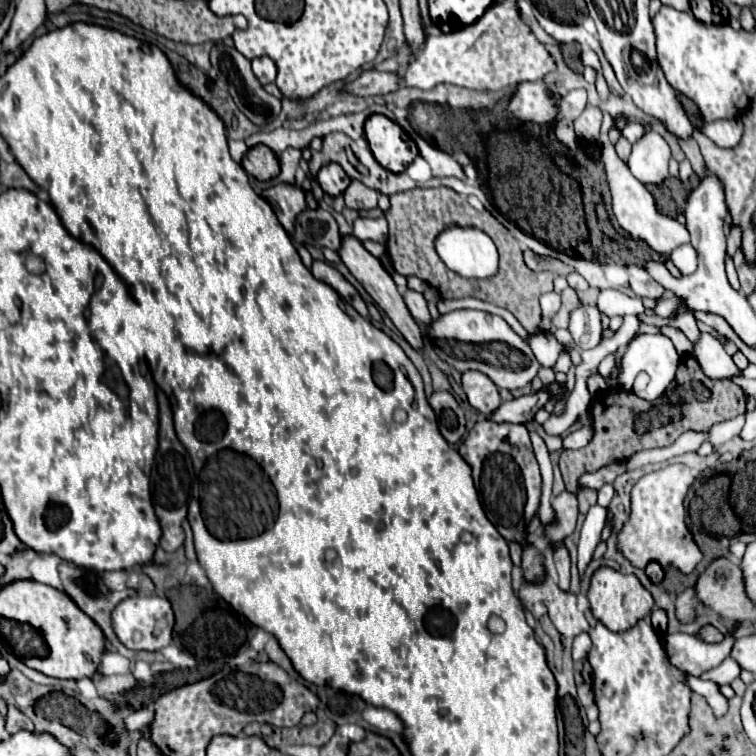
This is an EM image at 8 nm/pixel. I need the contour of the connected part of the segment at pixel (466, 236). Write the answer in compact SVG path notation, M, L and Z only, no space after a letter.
M448 226L436 242L442 262L464 278L490 278L498 272L498 250L492 238L472 226Z

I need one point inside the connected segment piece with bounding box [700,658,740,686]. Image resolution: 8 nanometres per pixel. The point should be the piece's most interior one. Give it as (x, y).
(724, 674)

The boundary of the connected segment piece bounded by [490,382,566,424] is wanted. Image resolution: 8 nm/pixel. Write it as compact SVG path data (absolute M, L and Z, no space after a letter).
M552 382L548 384L546 388L542 388L540 392L532 392L532 394L526 394L526 396L520 396L520 398L514 398L510 402L502 402L492 414L490 414L490 420L492 422L512 422L512 424L528 424L534 420L534 414L550 400L550 398L564 398L566 396L566 384L558 384L558 382Z

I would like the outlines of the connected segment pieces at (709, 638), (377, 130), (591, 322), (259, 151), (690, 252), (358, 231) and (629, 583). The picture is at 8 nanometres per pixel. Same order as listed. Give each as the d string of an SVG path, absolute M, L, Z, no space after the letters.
M708 624L708 626L702 626L702 628L700 628L698 638L704 640L704 642L722 642L722 640L724 640L724 634L722 634L718 628L714 628L714 626Z
M372 114L364 124L364 132L374 158L390 172L404 172L418 156L414 140L384 114Z
M590 304L578 306L578 308L570 314L568 330L570 330L570 334L572 334L574 344L580 346L582 350L588 350L588 348L598 346L598 342L600 342L600 332L602 332L598 308L596 308L596 306L590 306Z
M258 144L258 146L252 146L246 156L242 158L242 168L254 176L256 180L270 180L274 178L278 172L280 172L280 164L274 156L272 150L268 150L268 146L264 144Z
M684 244L684 246L678 246L676 250L674 250L674 266L682 272L682 276L688 276L688 274L692 274L694 270L696 270L696 264L698 264L698 260L696 260L696 250L690 246L690 244Z
M383 215L380 218L356 218L354 224L354 236L360 241L373 240L381 244L386 244L388 239L388 223Z
M600 566L598 570L594 570L594 574L590 578L588 600L590 600L592 614L608 630L628 630L628 626L634 626L636 620L644 618L654 608L650 592L640 584L640 580L634 574L622 574L608 566Z

